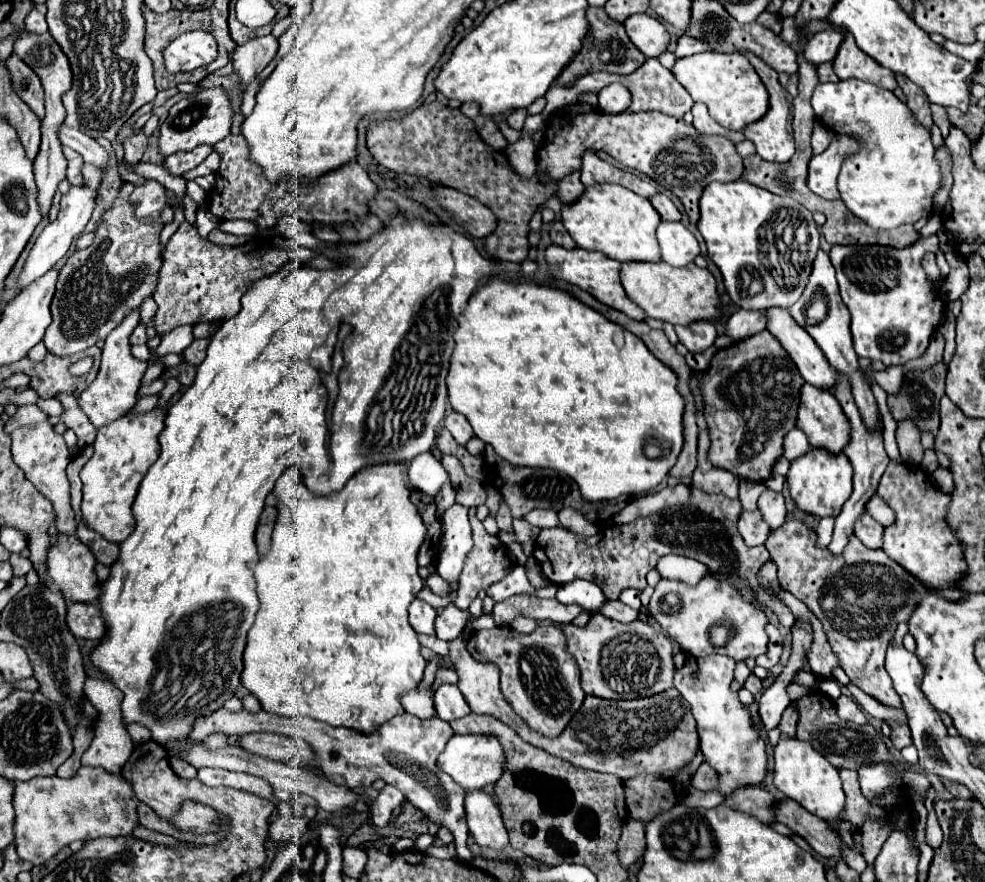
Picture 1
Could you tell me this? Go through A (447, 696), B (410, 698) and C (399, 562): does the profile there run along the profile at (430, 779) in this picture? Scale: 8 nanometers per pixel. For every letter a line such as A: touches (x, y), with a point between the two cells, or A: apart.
A: touches (442, 718)
B: touches (418, 716)
C: touches (328, 723)

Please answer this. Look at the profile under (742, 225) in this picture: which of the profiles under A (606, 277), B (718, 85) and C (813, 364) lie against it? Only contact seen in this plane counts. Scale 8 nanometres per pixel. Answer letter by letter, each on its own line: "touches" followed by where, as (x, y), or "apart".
A: apart
B: apart
C: touches (775, 306)

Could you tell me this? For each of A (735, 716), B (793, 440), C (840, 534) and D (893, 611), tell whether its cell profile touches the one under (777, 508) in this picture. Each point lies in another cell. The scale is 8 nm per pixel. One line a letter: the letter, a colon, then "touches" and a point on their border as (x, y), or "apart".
A: apart
B: apart
C: apart
D: touches (779, 526)

